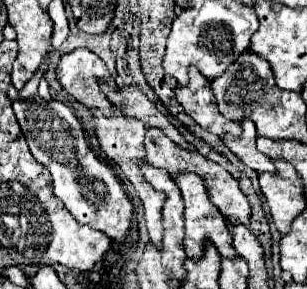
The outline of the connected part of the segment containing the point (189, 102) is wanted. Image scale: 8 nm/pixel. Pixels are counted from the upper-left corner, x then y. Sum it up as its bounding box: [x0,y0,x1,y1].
[175,68,241,136]

